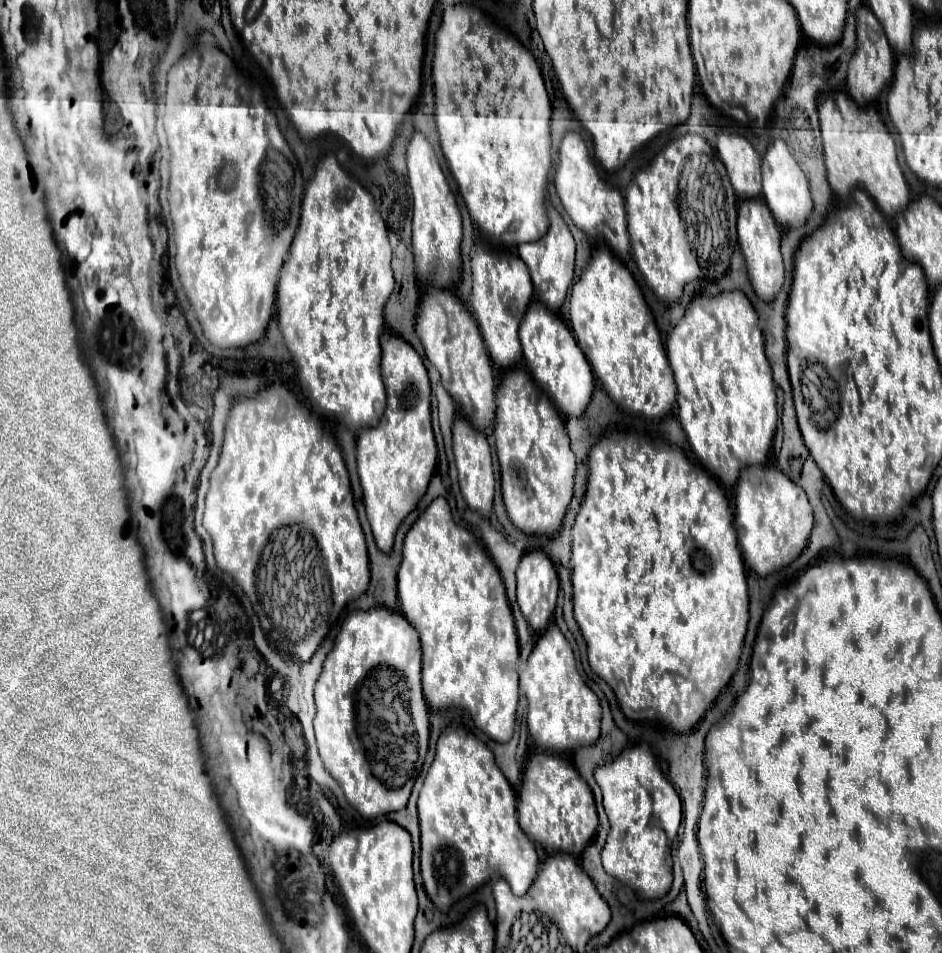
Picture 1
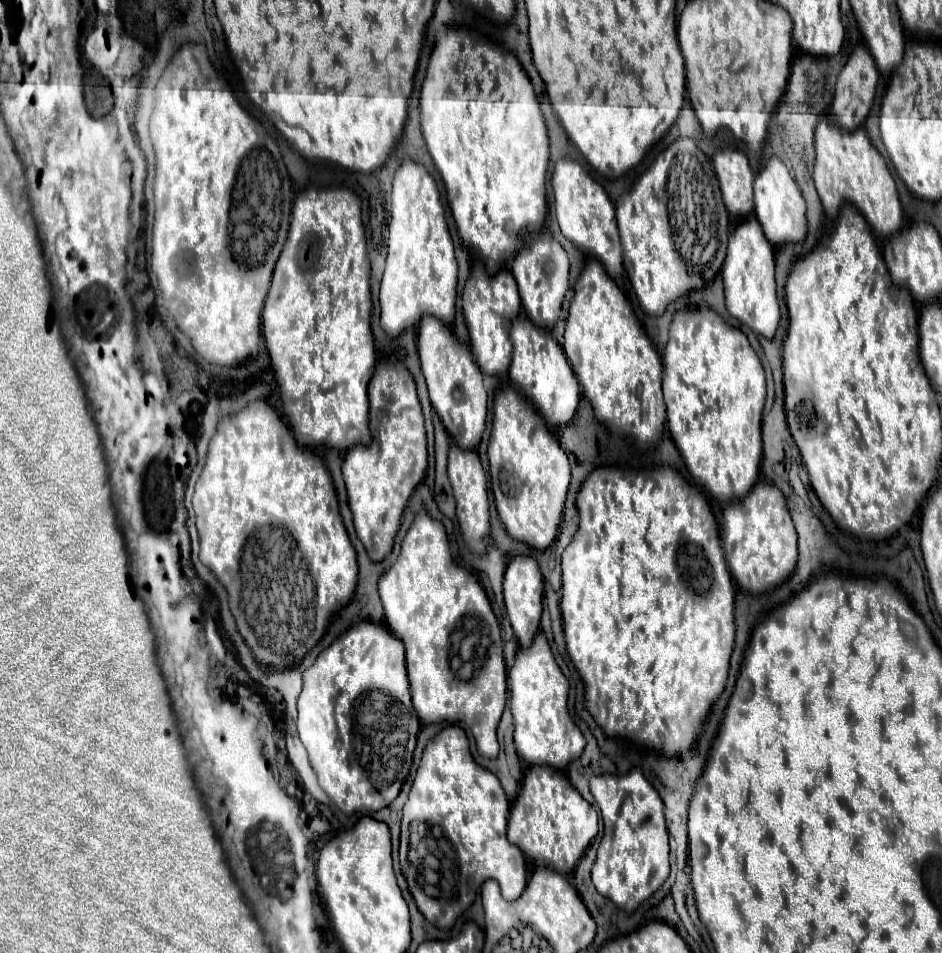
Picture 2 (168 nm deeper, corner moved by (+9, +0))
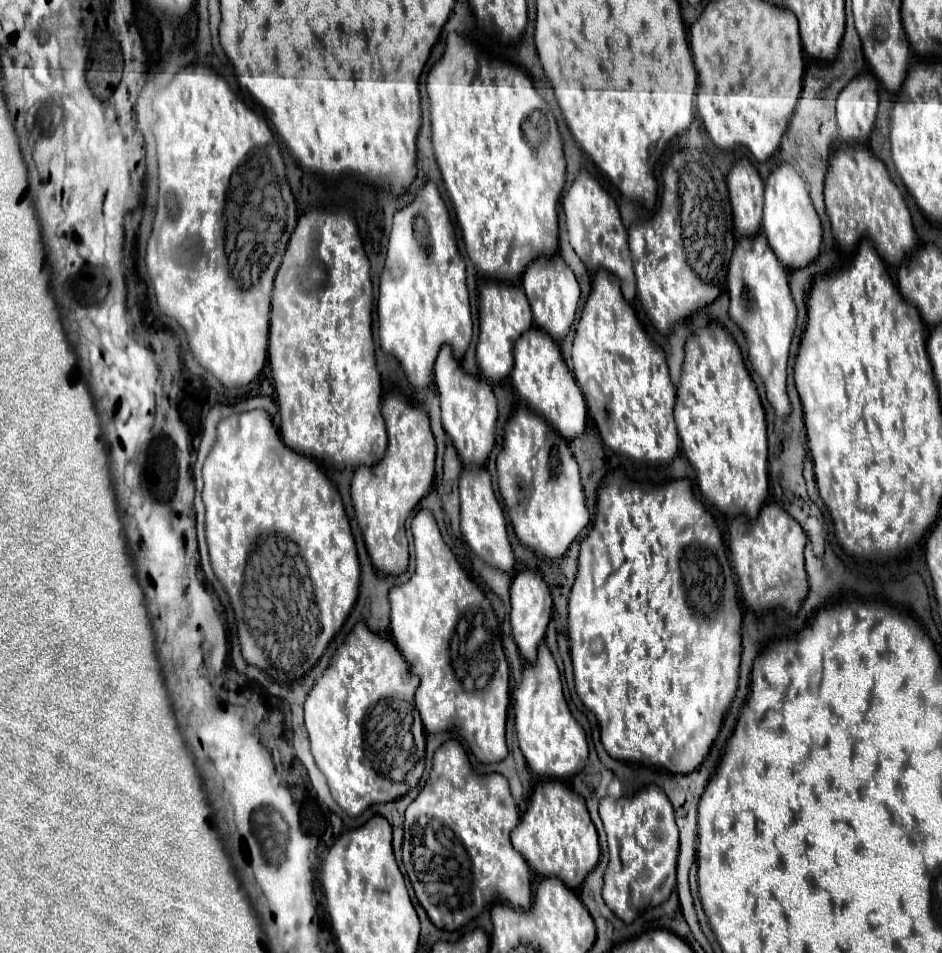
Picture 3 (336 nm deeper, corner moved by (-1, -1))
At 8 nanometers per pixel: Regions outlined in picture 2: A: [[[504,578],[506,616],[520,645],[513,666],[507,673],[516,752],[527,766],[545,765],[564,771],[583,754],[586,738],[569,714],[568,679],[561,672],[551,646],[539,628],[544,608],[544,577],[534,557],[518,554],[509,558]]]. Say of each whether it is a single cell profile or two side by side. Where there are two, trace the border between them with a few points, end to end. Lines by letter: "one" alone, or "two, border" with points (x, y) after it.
A: two, border (539, 631), (527, 646), (520, 647)

